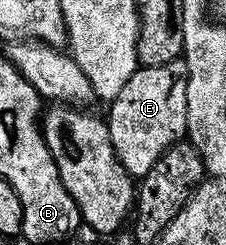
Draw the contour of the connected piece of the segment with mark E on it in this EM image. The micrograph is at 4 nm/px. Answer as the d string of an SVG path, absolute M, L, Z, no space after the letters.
M185 59L164 62L164 66L139 66L124 82L124 90L109 101L110 137L116 150L116 158L129 176L141 178L152 170L159 158L179 140L186 131L188 114L188 74Z

